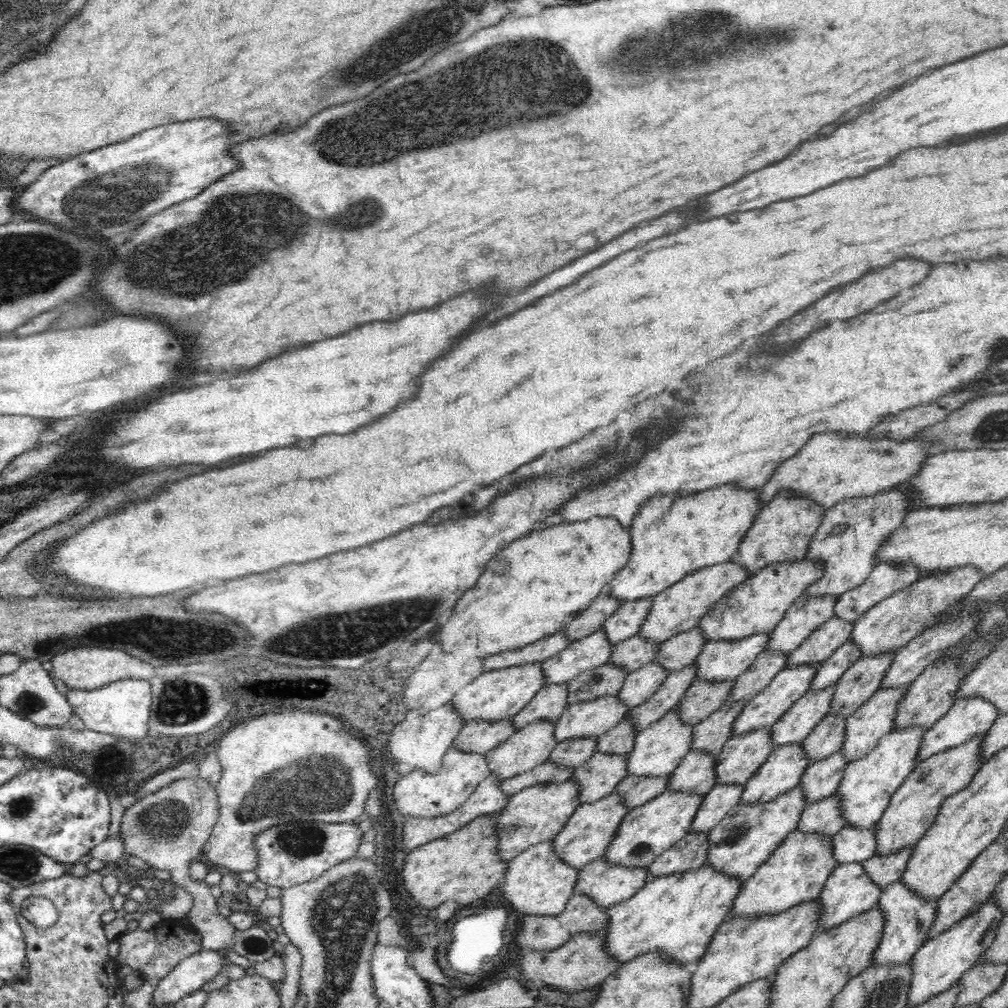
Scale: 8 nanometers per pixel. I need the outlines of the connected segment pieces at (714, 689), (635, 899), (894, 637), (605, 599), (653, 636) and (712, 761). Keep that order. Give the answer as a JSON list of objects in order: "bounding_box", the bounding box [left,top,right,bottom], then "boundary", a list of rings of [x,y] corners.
[{"bounding_box":[674,679,734,725],"boundary":[[[694,679],[686,694],[674,709],[680,713],[680,721],[684,724],[696,725],[708,718],[728,700],[734,686],[734,679],[723,681],[706,681]]]},{"bounding_box":[606,864,743,965],"boundary":[[[708,864],[686,872],[675,872],[650,879],[634,896],[607,908],[610,921],[606,926],[606,952],[621,960],[623,964],[642,954],[659,952],[666,953],[675,964],[694,965],[708,950],[718,928],[730,917],[730,910],[734,900],[737,900],[738,892],[741,892],[743,882],[738,876],[716,871]]]},{"bounding_box":[849,565,986,656],"boundary":[[[960,565],[950,568],[944,574],[929,575],[924,580],[917,580],[864,612],[855,621],[849,640],[860,647],[862,656],[900,650],[915,636],[925,631],[926,626],[930,625],[941,613],[946,612],[950,604],[954,604],[958,598],[969,593],[985,577],[986,574],[976,565]]]},{"bounding_box":[563,592,622,640],"boundary":[[[606,592],[600,593],[597,599],[594,599],[586,610],[572,620],[563,629],[570,640],[581,639],[602,630],[604,622],[615,614],[622,604],[622,600],[616,597],[606,595]]]},{"bounding_box":[638,561,751,643],"boundary":[[[734,561],[713,564],[690,573],[666,590],[656,594],[653,598],[653,604],[650,606],[651,612],[638,634],[642,635],[646,641],[663,643],[677,634],[698,627],[711,607],[726,596],[728,591],[744,582],[751,575],[749,568]]]},{"bounding_box":[666,750,718,792],"boundary":[[[691,750],[670,774],[666,791],[710,792],[717,783],[718,756],[712,752]]]}]

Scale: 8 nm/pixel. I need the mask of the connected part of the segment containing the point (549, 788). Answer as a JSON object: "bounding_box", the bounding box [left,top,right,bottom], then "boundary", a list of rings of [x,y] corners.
{"bounding_box":[497,779,581,861],"boundary":[[[569,779],[564,782],[540,783],[529,786],[509,796],[509,802],[500,811],[497,821],[498,855],[500,859],[510,861],[526,848],[540,841],[553,840],[565,827],[573,812],[581,806],[578,801],[581,788],[578,780]]]}

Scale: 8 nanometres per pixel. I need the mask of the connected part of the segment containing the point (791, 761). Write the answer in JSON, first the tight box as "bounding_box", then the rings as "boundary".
{"bounding_box":[738,742,811,804],"boundary":[[[802,742],[775,748],[769,760],[746,782],[738,803],[754,804],[774,800],[774,797],[800,784],[804,770],[811,764]]]}

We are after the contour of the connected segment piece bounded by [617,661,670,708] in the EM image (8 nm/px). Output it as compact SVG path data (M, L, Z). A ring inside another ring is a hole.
M650 661L646 666L628 673L617 696L626 706L634 708L656 694L669 673L658 661Z

